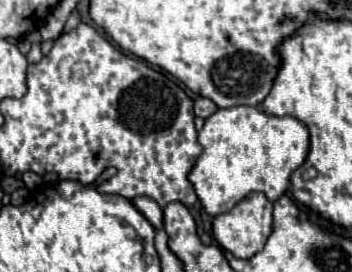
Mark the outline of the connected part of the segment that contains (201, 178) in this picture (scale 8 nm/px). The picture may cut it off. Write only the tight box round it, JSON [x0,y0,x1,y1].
[189,105,309,217]

